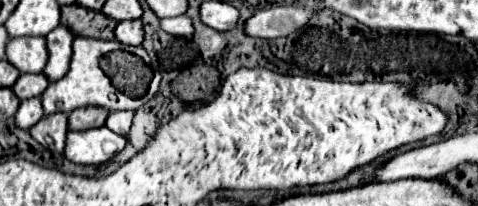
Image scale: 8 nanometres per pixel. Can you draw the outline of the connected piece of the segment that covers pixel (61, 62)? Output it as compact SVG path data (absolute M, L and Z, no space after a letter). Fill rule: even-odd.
M58 26L52 32L54 34L46 36L46 42L48 42L48 64L42 70L42 74L46 74L46 78L50 82L56 82L68 72L74 34L66 26Z

